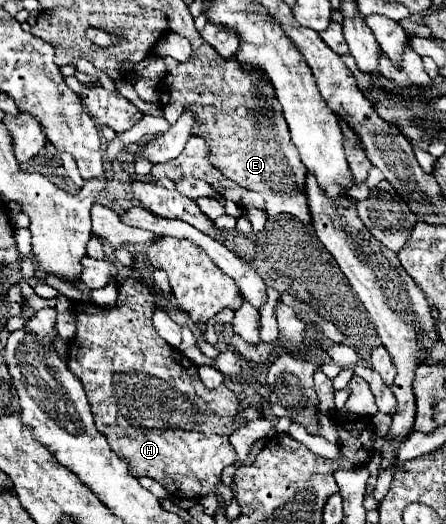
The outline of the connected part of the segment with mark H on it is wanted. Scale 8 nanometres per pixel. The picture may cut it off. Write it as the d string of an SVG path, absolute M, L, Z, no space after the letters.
M121 279L117 305L113 309L101 309L83 301L75 301L73 307L79 307L75 311L77 333L69 341L67 367L83 383L95 425L107 437L115 455L129 461L131 475L155 479L173 497L197 499L215 491L221 481L221 471L235 461L235 449L229 443L231 431L239 427L233 421L239 413L235 393L229 387L207 389L197 375L197 365L159 337L151 323L155 295L139 279Z

